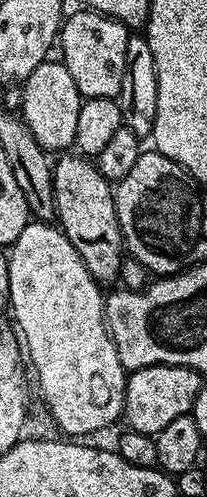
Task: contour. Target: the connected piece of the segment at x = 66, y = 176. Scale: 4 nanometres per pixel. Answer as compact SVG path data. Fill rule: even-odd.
M70 155L59 156L62 158L58 162L55 160L52 165L55 211L59 228L72 245L76 247L77 253L96 281L105 283L105 281L114 280L115 282L121 274L124 260L124 242L122 240L122 229L119 227L118 216L116 215L116 207L114 206L114 191L111 182L107 181L106 176L98 170L98 166L93 160L82 155L66 156Z

